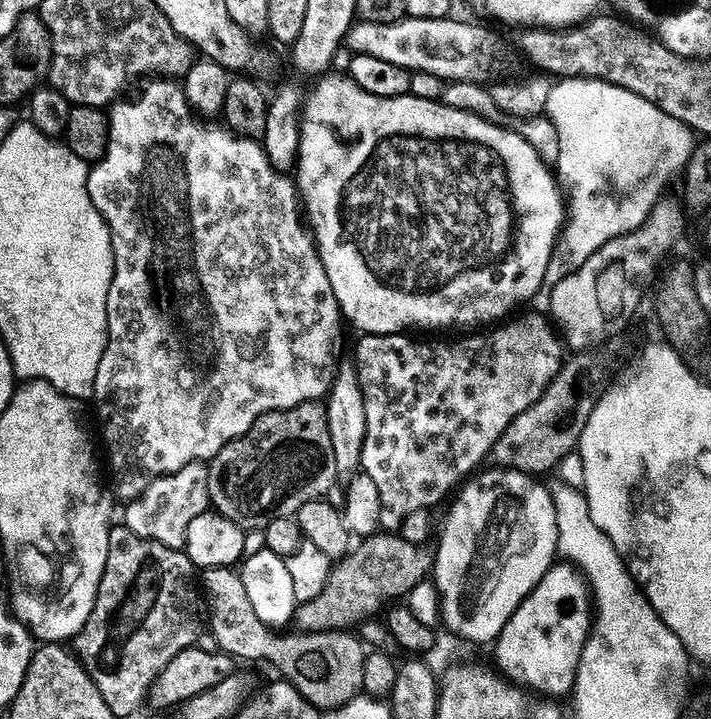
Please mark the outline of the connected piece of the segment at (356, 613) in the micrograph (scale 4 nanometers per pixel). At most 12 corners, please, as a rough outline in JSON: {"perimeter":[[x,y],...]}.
{"perimeter":[[373,534],[331,565],[294,613],[338,632],[407,597],[433,553]]}

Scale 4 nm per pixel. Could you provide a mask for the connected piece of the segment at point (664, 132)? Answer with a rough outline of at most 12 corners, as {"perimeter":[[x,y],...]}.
{"perimeter":[[557,79],[543,115],[566,219],[553,269],[644,221],[687,124],[622,86]]}

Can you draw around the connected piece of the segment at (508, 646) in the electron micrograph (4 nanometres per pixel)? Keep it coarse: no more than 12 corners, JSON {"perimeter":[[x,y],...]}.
{"perimeter":[[553,563],[494,641],[495,667],[548,698],[573,691],[584,577]]}

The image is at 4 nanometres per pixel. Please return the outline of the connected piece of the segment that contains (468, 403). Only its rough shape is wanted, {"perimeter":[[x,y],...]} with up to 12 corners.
{"perimeter":[[547,315],[364,334],[360,468],[435,504],[560,372]]}

